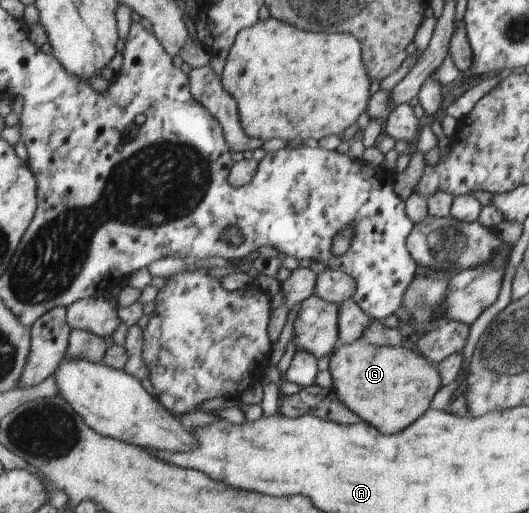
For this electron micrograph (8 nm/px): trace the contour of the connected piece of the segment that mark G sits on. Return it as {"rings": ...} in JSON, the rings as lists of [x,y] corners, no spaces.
{"rings":[[[363,338],[351,344],[337,344],[332,356],[328,358],[327,370],[332,380],[332,388],[338,400],[346,404],[360,420],[380,428],[380,432],[396,434],[404,430],[408,424],[413,424],[432,400],[434,392],[440,388],[440,376],[435,365],[430,364],[416,350],[408,350],[400,346],[379,346],[365,341]]]}

